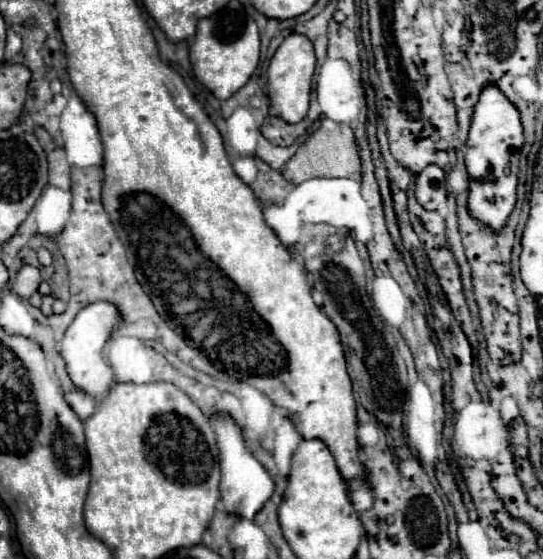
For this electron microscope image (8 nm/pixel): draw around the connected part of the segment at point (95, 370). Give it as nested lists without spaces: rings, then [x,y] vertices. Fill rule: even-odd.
[[[105,300],[93,302],[87,308],[79,310],[79,314],[69,324],[69,328],[65,330],[65,336],[61,340],[61,358],[65,360],[65,368],[67,368],[71,382],[79,390],[83,390],[87,396],[97,398],[97,400],[113,384],[113,370],[103,358],[103,348],[105,348],[105,342],[115,332],[119,320],[121,320],[121,314],[119,314],[119,308],[115,308],[115,304],[105,302]]]

